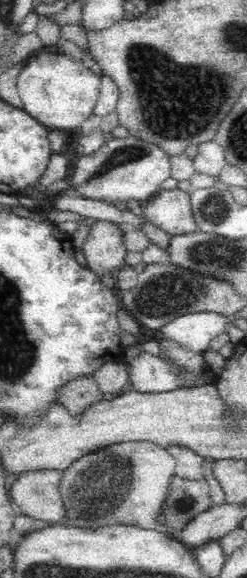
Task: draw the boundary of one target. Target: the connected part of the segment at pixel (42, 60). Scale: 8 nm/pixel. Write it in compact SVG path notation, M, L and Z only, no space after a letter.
M45 45L28 54L16 64L18 76L16 86L25 109L43 122L49 129L67 129L76 133L95 109L101 89L101 76L86 68L75 56L52 50Z

